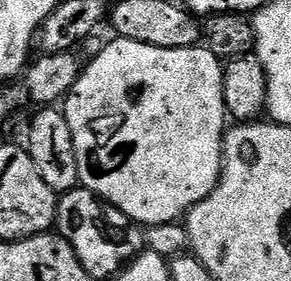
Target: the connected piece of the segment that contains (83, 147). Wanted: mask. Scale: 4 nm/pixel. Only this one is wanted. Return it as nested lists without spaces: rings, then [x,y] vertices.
[[[113,38],[113,43],[108,43],[96,56],[92,59],[92,64],[85,66],[81,70],[78,81],[72,87],[72,91],[68,96],[63,100],[62,110],[66,121],[70,125],[70,133],[74,137],[74,153],[78,157],[78,173],[80,174],[79,186],[86,190],[90,190],[103,201],[109,208],[116,208],[121,211],[124,215],[125,220],[131,221],[136,225],[143,225],[145,228],[150,228],[163,223],[174,223],[180,220],[183,220],[187,216],[188,212],[192,210],[194,205],[198,205],[203,199],[208,196],[210,192],[220,183],[220,172],[224,170],[224,136],[226,134],[226,126],[224,127],[224,122],[229,122],[230,116],[228,113],[228,107],[224,103],[224,67],[222,66],[222,61],[213,51],[208,50],[207,47],[203,45],[197,45],[190,48],[158,48],[157,45],[142,44],[138,40],[130,40],[124,38]]]

